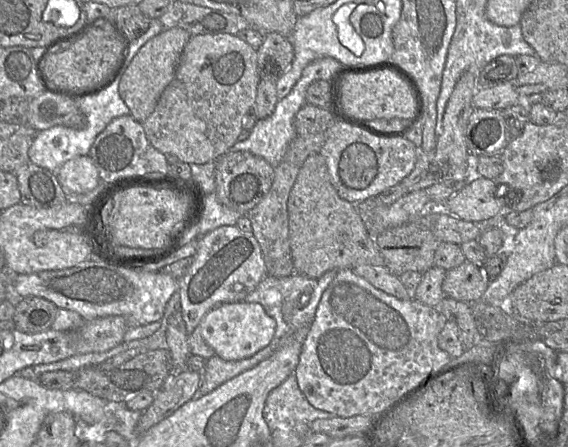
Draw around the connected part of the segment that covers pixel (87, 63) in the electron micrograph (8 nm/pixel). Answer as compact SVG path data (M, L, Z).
M107 25L103 28L93 28L81 39L60 45L38 63L43 75L52 87L62 92L85 92L105 82L116 70L122 44Z

